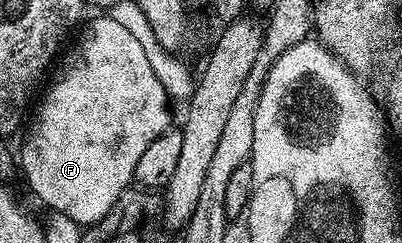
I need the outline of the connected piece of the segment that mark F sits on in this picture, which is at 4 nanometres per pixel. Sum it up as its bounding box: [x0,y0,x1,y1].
[18,16,170,224]

